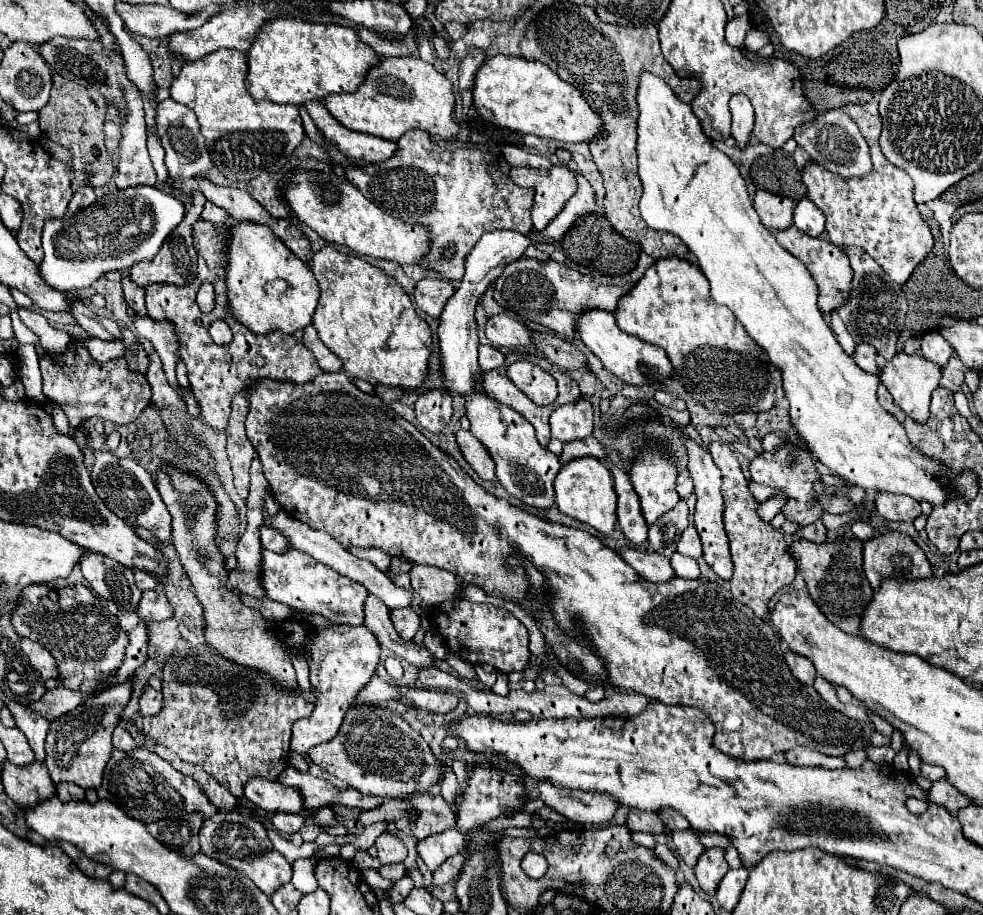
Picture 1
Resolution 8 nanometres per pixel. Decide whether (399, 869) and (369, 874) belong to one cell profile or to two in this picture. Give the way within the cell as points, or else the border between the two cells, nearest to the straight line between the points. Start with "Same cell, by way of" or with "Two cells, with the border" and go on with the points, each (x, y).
Two cells, with the border (378, 869), (382, 877), (394, 881)

